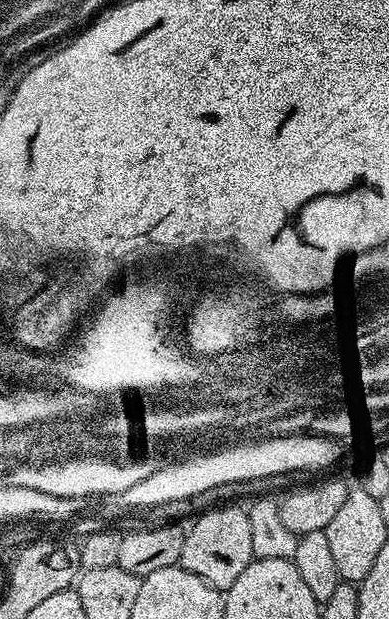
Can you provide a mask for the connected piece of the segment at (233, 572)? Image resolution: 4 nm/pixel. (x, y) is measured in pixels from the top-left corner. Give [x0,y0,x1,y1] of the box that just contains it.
[180,506,253,588]

